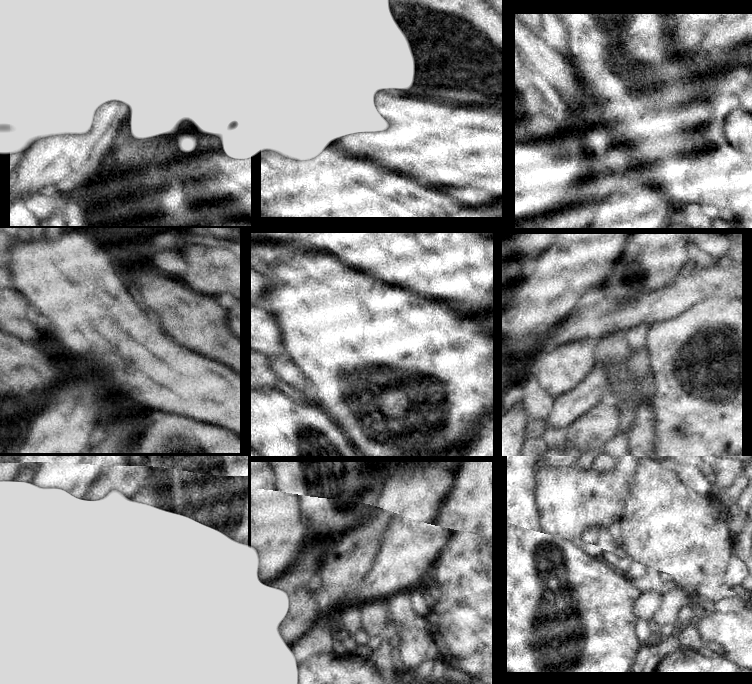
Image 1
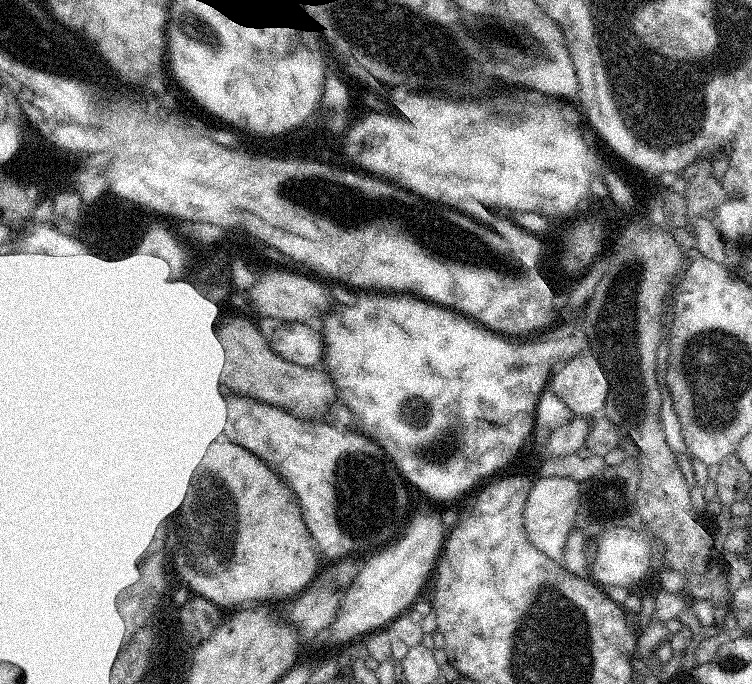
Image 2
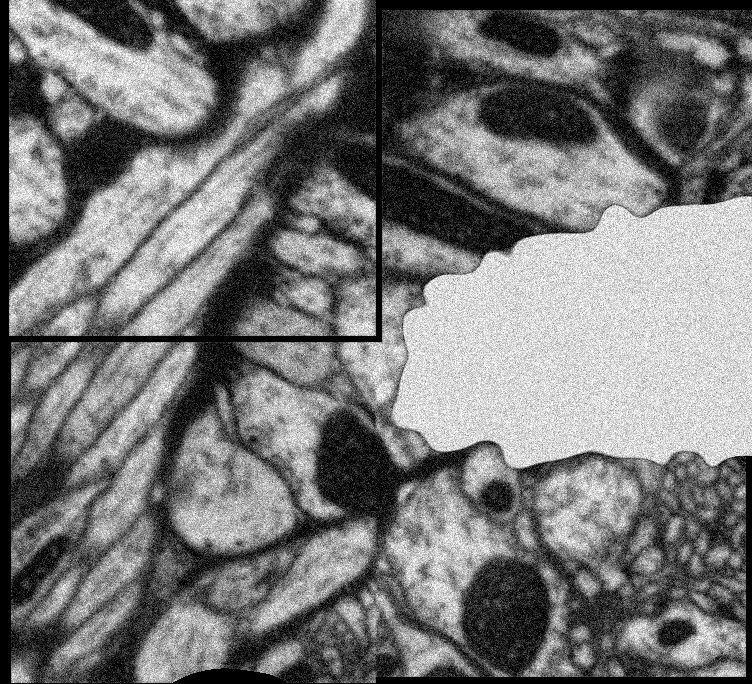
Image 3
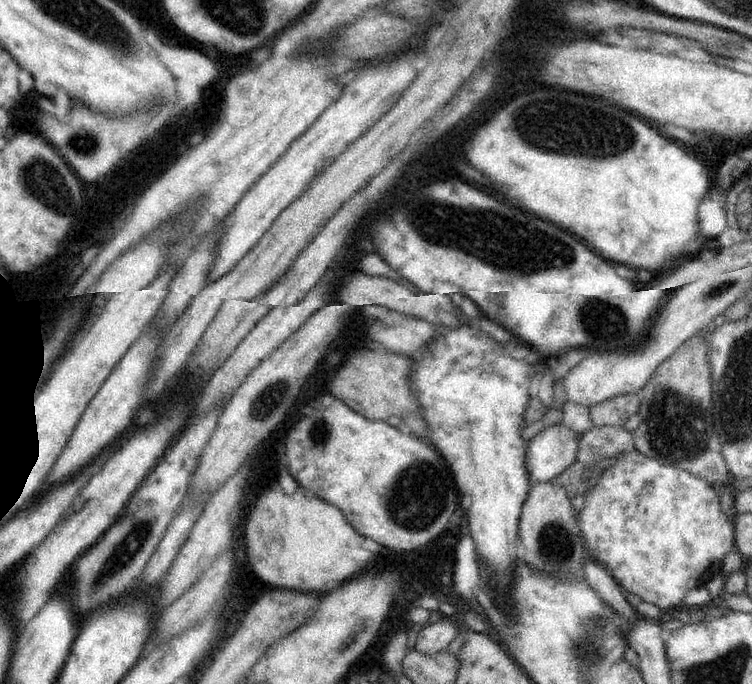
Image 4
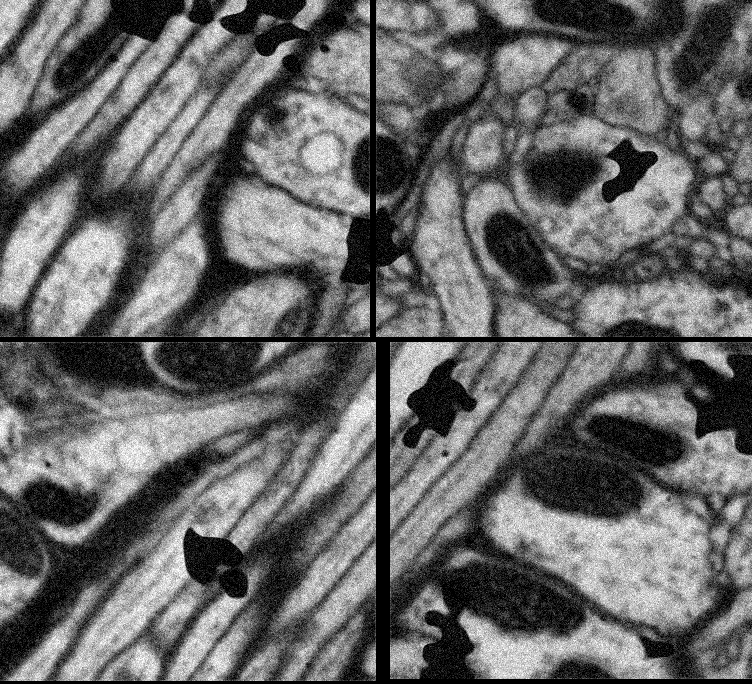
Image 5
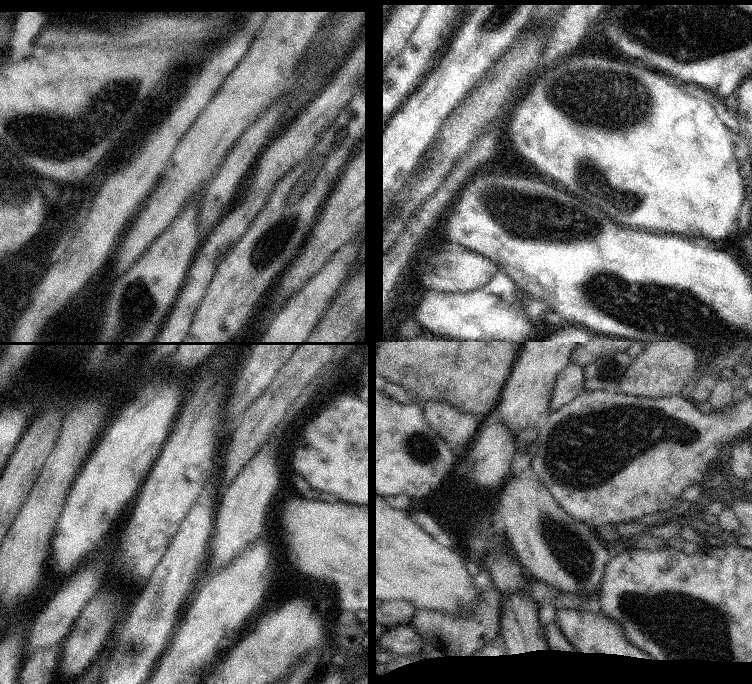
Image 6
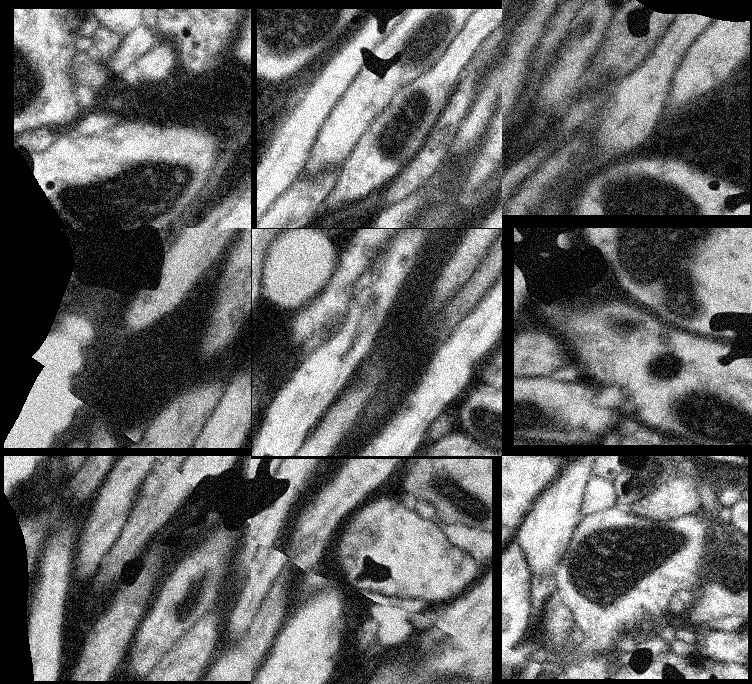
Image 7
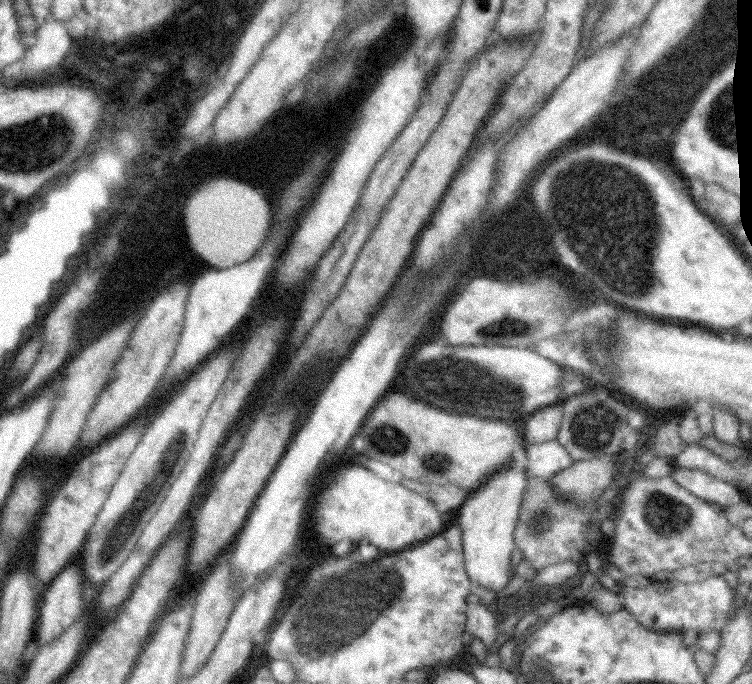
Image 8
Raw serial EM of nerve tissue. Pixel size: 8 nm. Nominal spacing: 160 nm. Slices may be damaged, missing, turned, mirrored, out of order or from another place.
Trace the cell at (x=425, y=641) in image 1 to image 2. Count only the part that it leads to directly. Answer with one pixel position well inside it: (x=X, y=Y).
(x=419, y=670)

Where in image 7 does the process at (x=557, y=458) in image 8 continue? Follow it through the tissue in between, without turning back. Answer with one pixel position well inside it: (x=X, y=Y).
(x=599, y=494)

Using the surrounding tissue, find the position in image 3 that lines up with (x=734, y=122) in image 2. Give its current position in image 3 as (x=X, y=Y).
(x=748, y=127)

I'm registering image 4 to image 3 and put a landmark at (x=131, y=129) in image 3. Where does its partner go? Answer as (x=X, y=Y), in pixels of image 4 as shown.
(x=149, y=164)

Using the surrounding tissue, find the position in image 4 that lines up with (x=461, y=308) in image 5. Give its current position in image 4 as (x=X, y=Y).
(x=505, y=639)

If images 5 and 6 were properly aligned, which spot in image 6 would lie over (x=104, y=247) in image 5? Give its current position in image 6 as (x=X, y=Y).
(x=137, y=557)

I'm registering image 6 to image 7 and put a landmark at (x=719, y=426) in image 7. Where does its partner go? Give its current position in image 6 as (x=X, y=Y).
(x=680, y=331)

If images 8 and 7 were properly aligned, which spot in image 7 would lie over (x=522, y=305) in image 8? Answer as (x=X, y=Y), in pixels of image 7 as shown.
(x=601, y=342)

